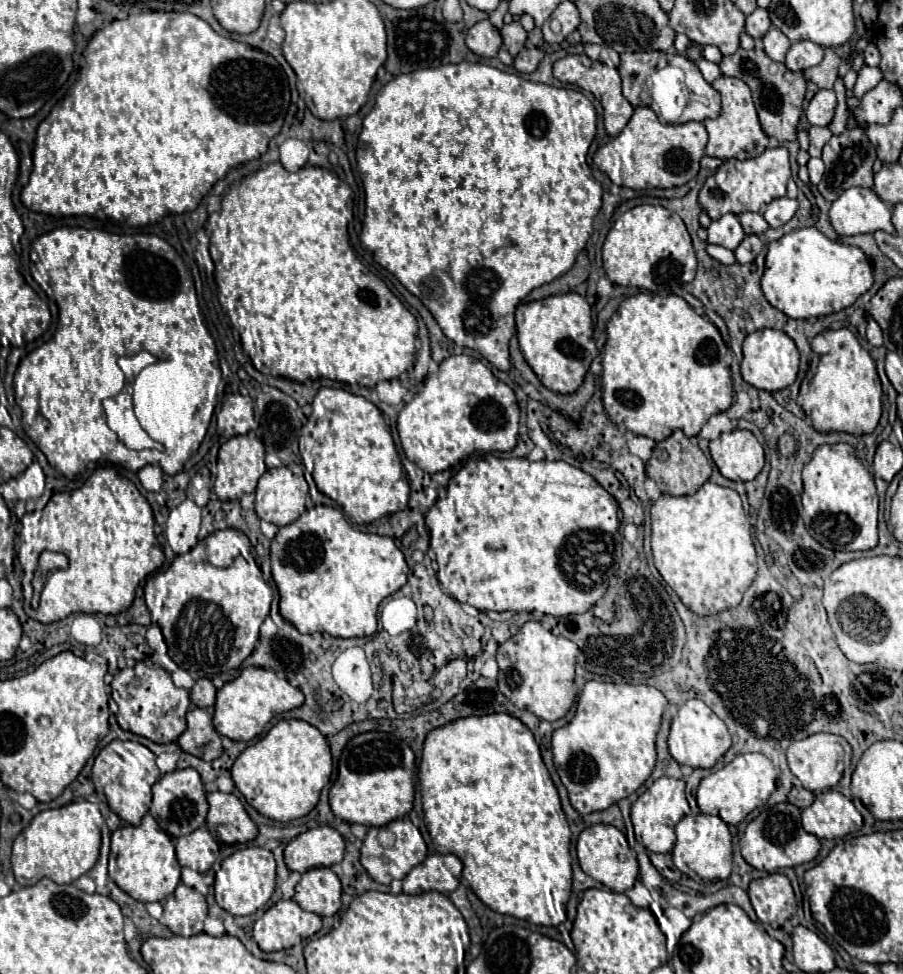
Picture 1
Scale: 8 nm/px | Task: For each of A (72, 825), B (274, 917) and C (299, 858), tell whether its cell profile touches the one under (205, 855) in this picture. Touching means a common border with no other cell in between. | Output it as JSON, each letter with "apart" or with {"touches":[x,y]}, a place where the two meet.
{"A":"apart","B":"apart","C":"apart"}

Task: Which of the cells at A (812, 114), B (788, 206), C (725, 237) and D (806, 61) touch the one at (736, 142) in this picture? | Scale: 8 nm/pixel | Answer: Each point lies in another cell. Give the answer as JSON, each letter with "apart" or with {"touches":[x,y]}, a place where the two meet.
{"A":"apart","B":"apart","C":"apart","D":"apart"}

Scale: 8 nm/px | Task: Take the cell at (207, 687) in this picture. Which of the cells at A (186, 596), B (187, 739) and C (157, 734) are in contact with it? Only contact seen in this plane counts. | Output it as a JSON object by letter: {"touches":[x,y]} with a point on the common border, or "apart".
{"A":{"touches":[204,677]},"B":{"touches":[202,708]},"C":{"touches":[190,698]}}

